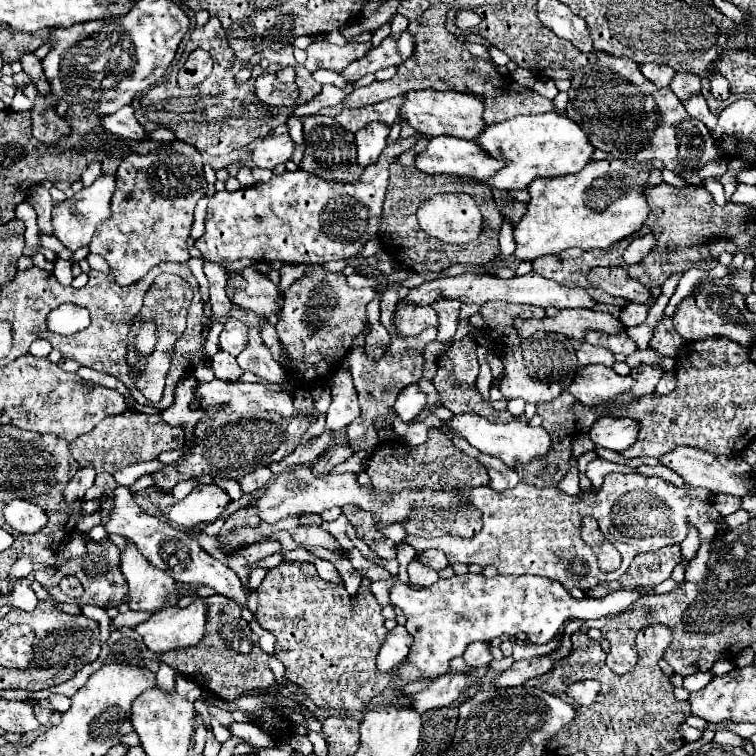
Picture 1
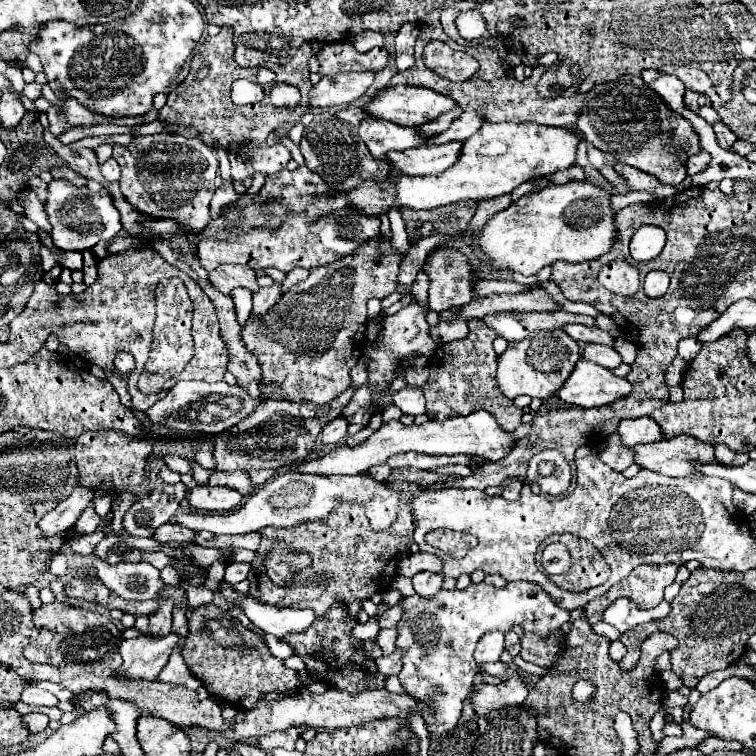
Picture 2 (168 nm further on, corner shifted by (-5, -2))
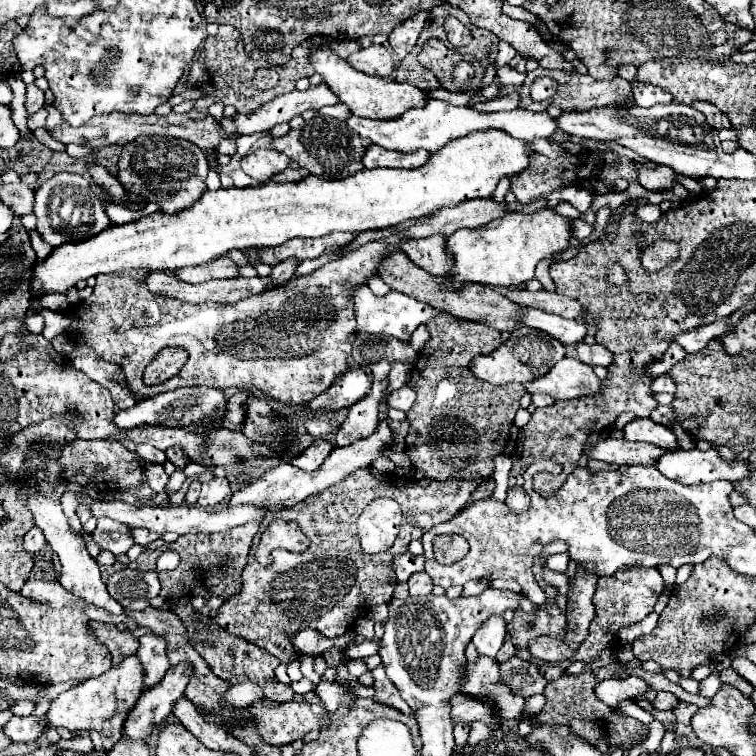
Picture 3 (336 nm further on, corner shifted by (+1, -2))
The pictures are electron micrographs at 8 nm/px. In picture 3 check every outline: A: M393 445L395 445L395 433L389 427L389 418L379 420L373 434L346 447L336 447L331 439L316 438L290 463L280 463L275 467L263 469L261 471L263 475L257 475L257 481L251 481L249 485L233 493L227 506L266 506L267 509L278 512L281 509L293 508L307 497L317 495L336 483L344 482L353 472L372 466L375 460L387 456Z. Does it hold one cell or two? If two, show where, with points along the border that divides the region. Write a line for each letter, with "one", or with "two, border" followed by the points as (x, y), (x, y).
A: two, border (334, 445), (323, 462), (315, 470), (303, 470), (290, 463)

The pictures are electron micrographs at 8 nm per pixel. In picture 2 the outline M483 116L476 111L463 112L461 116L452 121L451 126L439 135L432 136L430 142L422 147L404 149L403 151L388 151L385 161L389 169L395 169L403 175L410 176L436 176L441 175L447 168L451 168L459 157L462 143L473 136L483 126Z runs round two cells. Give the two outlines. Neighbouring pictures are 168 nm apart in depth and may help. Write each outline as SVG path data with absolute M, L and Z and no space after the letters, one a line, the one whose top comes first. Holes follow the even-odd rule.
M476 111L463 112L461 116L452 121L451 126L439 135L432 136L429 144L443 145L451 141L459 141L461 144L473 136L483 126L483 116Z
M451 141L443 145L426 144L422 147L388 151L385 161L389 169L403 175L436 176L451 168L459 157L461 142Z

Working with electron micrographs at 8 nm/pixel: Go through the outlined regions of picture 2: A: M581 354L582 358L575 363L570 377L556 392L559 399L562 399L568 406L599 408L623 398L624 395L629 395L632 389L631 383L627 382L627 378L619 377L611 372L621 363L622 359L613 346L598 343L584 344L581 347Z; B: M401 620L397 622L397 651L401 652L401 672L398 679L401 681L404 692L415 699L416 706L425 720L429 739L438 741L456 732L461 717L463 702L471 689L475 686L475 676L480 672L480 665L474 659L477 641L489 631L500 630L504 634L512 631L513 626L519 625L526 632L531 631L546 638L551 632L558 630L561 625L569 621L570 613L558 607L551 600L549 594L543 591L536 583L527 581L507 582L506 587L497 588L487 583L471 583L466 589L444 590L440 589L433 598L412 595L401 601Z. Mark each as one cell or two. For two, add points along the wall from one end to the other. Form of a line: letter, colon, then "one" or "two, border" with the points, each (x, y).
A: two, border (581, 358), (601, 364), (610, 370)
B: one

